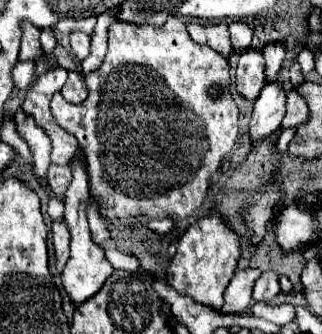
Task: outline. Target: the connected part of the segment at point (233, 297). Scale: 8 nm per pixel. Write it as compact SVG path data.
M245 269L237 271L225 289L225 305L221 307L221 313L241 313L251 305L253 295L253 283L259 279L259 269Z

